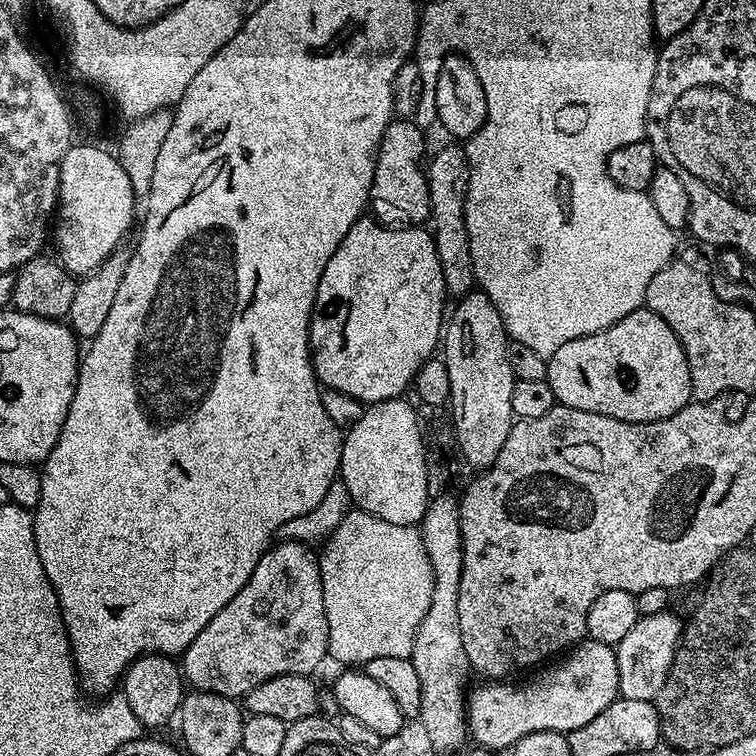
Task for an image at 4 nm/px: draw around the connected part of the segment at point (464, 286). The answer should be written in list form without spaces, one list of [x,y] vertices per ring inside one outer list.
[[[448,142],[445,148],[431,153],[426,164],[428,173],[428,193],[430,194],[430,231],[434,246],[438,250],[438,262],[442,262],[444,290],[449,297],[459,298],[477,287],[474,274],[474,258],[470,258],[470,234],[466,234],[464,203],[468,189],[468,159],[463,147],[456,142]]]

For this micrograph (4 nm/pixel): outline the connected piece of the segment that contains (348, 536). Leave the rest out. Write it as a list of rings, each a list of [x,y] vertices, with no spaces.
[[[350,510],[342,522],[323,541],[318,552],[320,573],[322,574],[322,598],[326,606],[326,622],[328,623],[328,656],[336,659],[340,666],[362,666],[370,662],[370,658],[409,658],[414,646],[414,638],[422,618],[430,610],[430,596],[434,590],[434,574],[430,566],[430,558],[426,554],[424,537],[421,529],[416,526],[394,526],[394,522],[382,522],[382,518],[374,518],[374,514],[359,510]]]

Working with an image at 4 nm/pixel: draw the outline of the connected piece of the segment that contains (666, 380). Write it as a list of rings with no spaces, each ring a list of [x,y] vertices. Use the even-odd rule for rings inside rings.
[[[643,306],[598,334],[574,338],[566,342],[566,346],[558,346],[556,353],[547,357],[547,362],[548,385],[554,390],[559,403],[574,410],[606,414],[631,424],[645,424],[678,414],[678,410],[685,408],[692,400],[690,370],[682,342],[678,342],[674,330],[670,330],[658,314]]]

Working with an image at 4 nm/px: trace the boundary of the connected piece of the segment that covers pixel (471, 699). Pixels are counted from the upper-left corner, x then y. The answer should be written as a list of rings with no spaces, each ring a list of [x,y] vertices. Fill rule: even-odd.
[[[585,639],[556,663],[548,666],[553,668],[545,667],[541,676],[525,684],[484,682],[481,688],[473,687],[466,700],[471,739],[482,748],[508,750],[526,738],[526,734],[534,734],[538,730],[567,734],[598,718],[598,714],[602,714],[602,710],[620,696],[618,662],[613,645]]]

